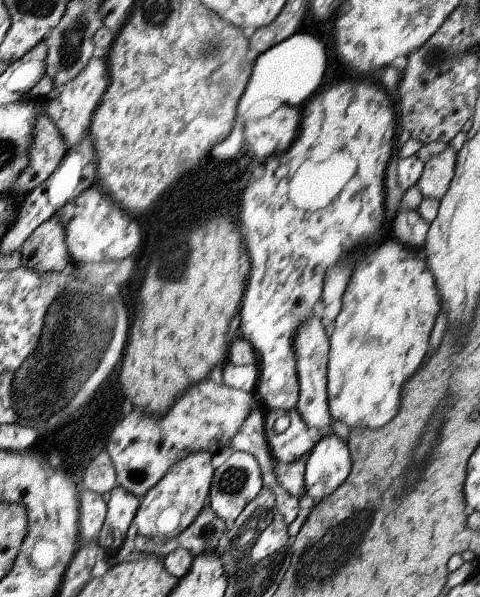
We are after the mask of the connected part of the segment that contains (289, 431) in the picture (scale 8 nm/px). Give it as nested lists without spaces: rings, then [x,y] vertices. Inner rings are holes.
[[[297,408],[266,410],[265,432],[271,454],[282,463],[300,459],[306,452],[309,453],[318,439]],[[281,415],[290,417],[290,425],[283,433],[276,433],[274,423]]]

